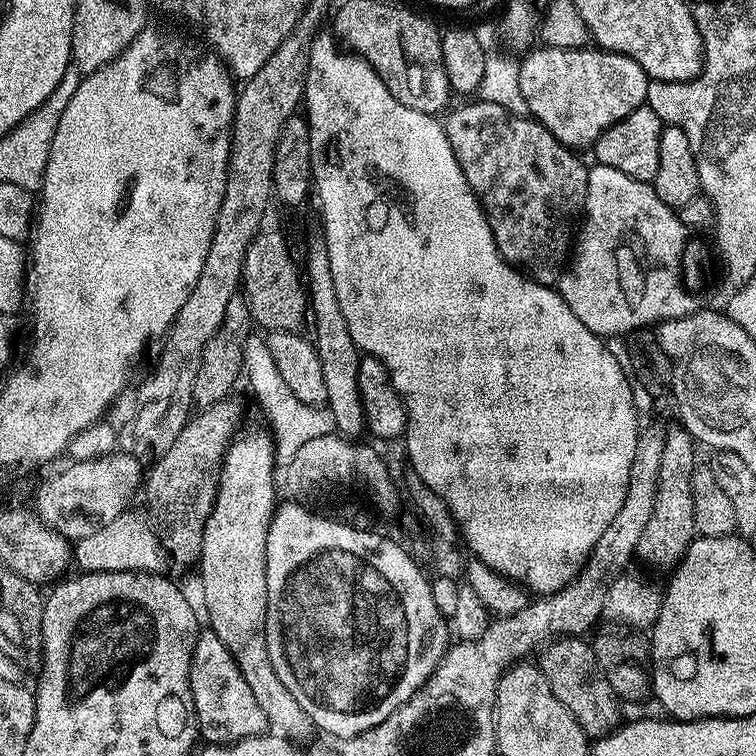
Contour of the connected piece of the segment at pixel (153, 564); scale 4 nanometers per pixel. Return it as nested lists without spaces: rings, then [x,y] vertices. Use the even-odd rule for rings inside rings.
[[[126,510],[110,526],[102,526],[98,534],[90,534],[90,538],[82,538],[74,544],[74,564],[81,573],[86,572],[155,572],[159,573],[160,556],[162,557],[162,544],[154,531],[153,525],[147,519],[143,520],[138,513],[133,510]]]

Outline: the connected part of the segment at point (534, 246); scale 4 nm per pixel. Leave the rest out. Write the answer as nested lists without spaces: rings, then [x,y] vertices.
[[[476,98],[464,102],[461,108],[454,108],[443,117],[444,133],[450,142],[450,150],[454,150],[454,158],[458,158],[458,166],[462,166],[466,182],[472,187],[472,193],[480,199],[480,207],[484,209],[502,258],[530,280],[549,286],[559,285],[560,277],[570,263],[574,237],[584,215],[588,168],[583,159],[573,149],[558,142],[558,138],[554,138],[554,134],[550,134],[550,130],[537,120],[510,114],[510,110],[494,102]]]

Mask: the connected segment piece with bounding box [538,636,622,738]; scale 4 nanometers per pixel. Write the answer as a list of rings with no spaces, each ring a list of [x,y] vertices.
[[[560,636],[553,639],[539,656],[538,663],[544,671],[544,677],[550,682],[550,690],[554,690],[554,698],[558,698],[558,702],[562,702],[570,710],[570,714],[574,714],[589,738],[609,736],[616,731],[622,720],[622,704],[610,682],[606,682],[606,674],[598,666],[598,658],[587,639]]]

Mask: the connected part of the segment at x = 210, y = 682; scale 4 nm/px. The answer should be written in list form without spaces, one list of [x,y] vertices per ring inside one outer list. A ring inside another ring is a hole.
[[[210,630],[201,631],[194,646],[188,681],[198,732],[203,739],[205,736],[208,744],[234,744],[251,736],[263,736],[269,731],[262,706],[258,706],[246,678],[242,678],[242,670],[238,670],[230,650],[222,646],[218,634]]]

